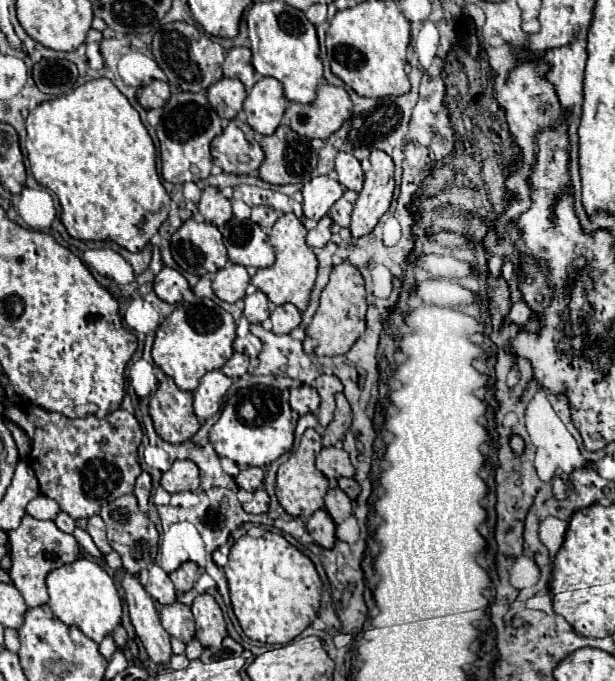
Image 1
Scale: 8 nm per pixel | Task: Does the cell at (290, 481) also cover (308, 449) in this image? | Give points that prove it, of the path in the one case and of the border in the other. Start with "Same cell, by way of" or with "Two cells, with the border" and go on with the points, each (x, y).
Same cell, by way of (298, 466)

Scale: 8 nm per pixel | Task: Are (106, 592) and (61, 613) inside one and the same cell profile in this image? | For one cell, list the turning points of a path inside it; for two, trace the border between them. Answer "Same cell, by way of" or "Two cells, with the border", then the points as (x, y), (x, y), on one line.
Same cell, by way of (80, 597)

